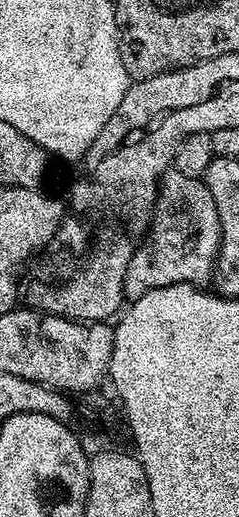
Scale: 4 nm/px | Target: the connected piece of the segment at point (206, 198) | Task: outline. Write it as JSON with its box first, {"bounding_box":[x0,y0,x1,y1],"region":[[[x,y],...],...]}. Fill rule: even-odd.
{"bounding_box":[123,169,222,301],"region":[[[173,169],[167,170],[159,182],[155,202],[158,205],[157,224],[149,227],[147,235],[150,236],[147,237],[146,244],[143,247],[139,246],[134,251],[131,260],[128,261],[123,289],[125,298],[130,301],[139,299],[140,296],[152,289],[160,289],[177,283],[206,285],[211,282],[214,273],[214,261],[218,257],[218,245],[222,234],[220,233],[220,223],[206,223],[204,221],[204,217],[216,217],[214,221],[219,221],[214,198],[205,182],[202,179],[184,177],[184,173]],[[184,217],[198,217],[198,221],[202,221],[202,223],[198,223],[198,221],[182,223]]]}

